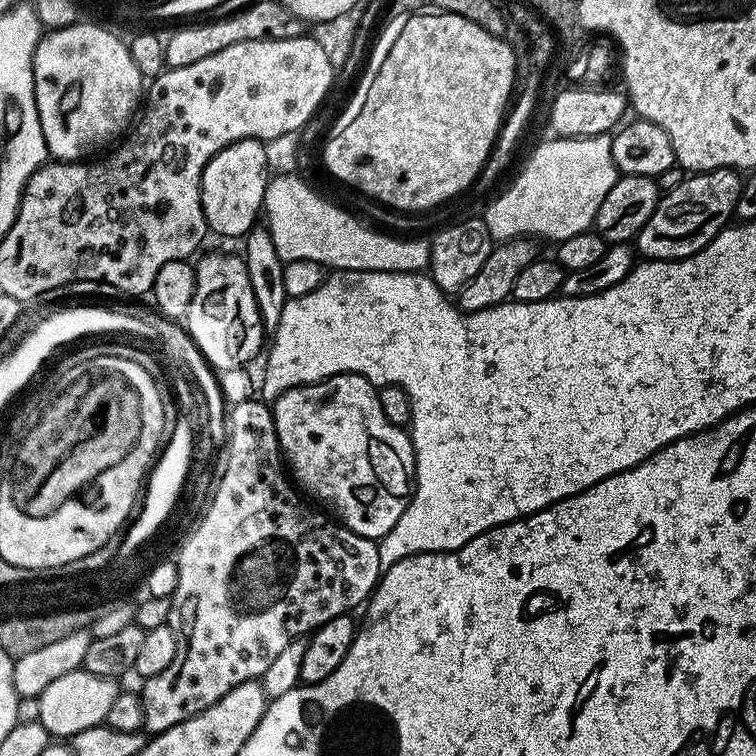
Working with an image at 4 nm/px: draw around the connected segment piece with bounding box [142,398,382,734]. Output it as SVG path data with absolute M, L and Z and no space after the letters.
M253 398L231 405L229 412L232 413L228 416L229 436L228 449L224 452L224 473L221 476L219 473L214 484L214 491L199 517L198 523L185 535L189 536L185 538L180 553L174 556L178 573L177 588L170 597L172 602L170 627L176 635L174 662L170 662L170 666L166 666L166 670L162 670L162 674L154 674L143 681L144 728L147 731L150 730L149 733L152 734L170 730L170 726L178 726L194 714L214 706L234 686L244 684L247 680L259 681L266 674L266 666L270 666L270 662L274 662L274 658L278 658L280 651L284 647L290 646L292 640L307 637L313 630L330 622L330 618L338 618L351 613L353 611L351 608L358 607L360 603L361 607L371 597L376 585L380 583L382 575L380 549L377 541L367 540L362 534L354 534L354 530L337 522L331 515L328 517L323 516L320 512L315 512L310 505L304 504L303 498L295 492L297 489L282 463L282 453L276 437L276 423L272 417L271 407L263 399Z

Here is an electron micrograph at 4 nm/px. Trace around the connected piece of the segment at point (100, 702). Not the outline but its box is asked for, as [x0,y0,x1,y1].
[38,670,118,738]

